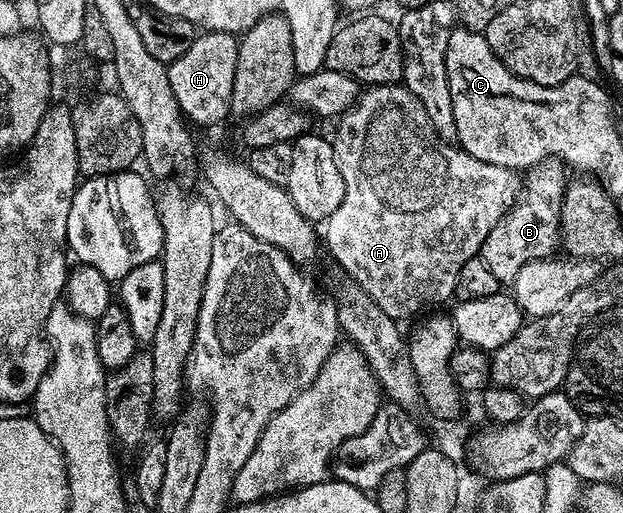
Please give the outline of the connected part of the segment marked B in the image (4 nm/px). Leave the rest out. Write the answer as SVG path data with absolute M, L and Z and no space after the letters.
M558 161L541 162L526 172L519 198L505 213L505 217L501 217L501 221L489 229L489 237L485 237L478 253L478 258L489 265L500 285L514 284L517 273L521 273L521 268L529 265L529 261L550 259L556 254L560 246L559 210L568 182L568 172L564 164Z

